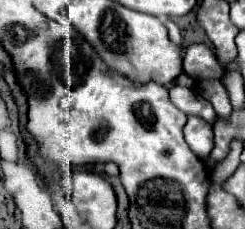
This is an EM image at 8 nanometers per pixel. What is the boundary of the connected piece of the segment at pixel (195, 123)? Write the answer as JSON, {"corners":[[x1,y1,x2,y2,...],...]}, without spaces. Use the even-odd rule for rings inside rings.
{"corners":[[189,116,187,124,183,128,183,134,185,134,185,142,195,152,195,156,199,156,199,158,209,156,211,146,213,146,213,132,205,120,201,120,197,116]]}

